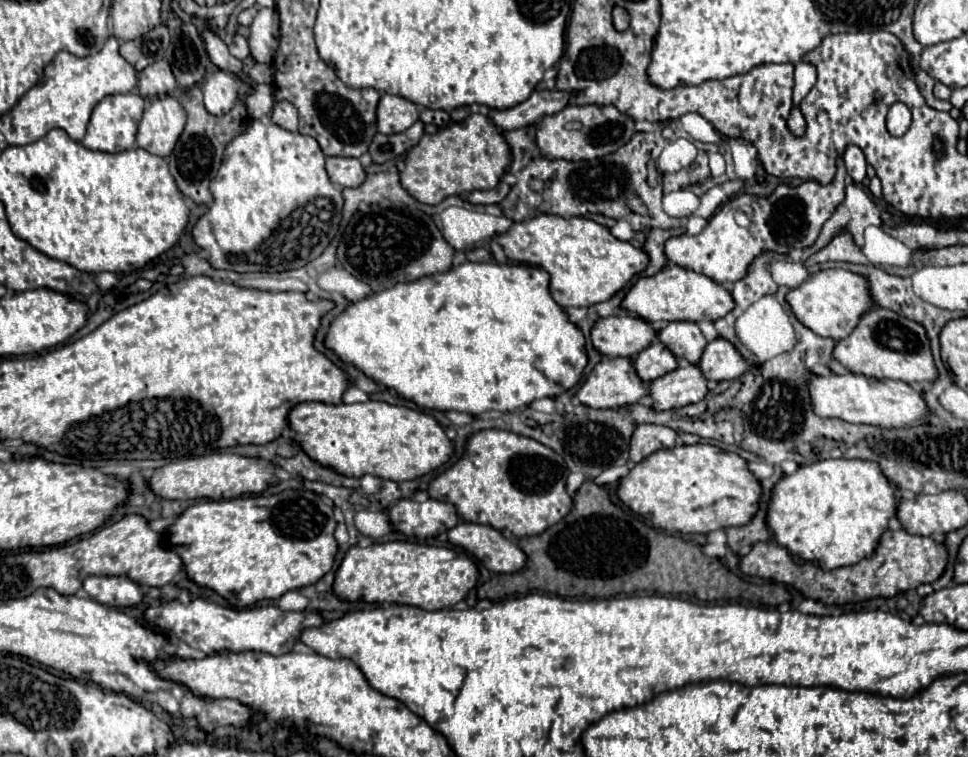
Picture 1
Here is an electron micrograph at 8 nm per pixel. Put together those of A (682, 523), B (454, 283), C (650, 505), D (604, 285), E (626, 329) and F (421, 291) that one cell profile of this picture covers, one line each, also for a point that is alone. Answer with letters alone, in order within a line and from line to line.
A C
B F
D
E

